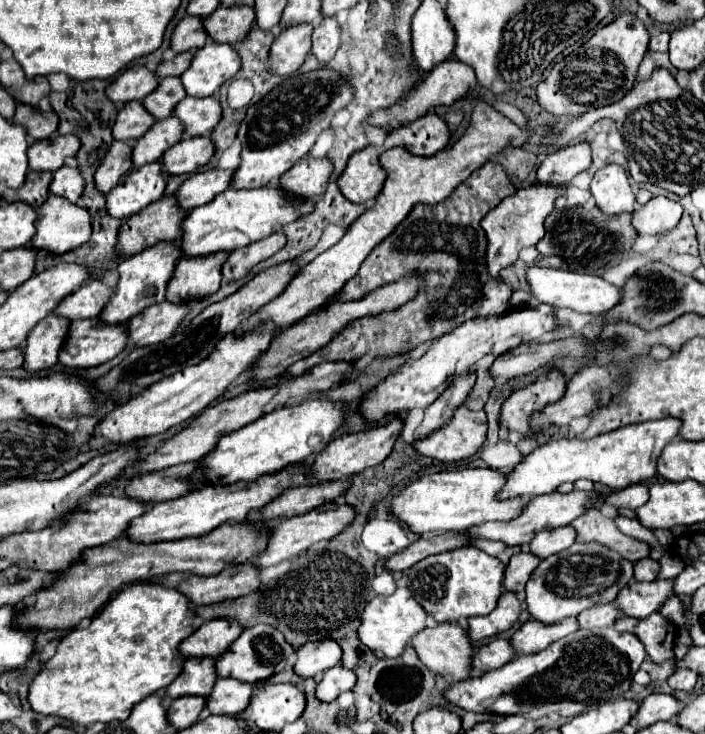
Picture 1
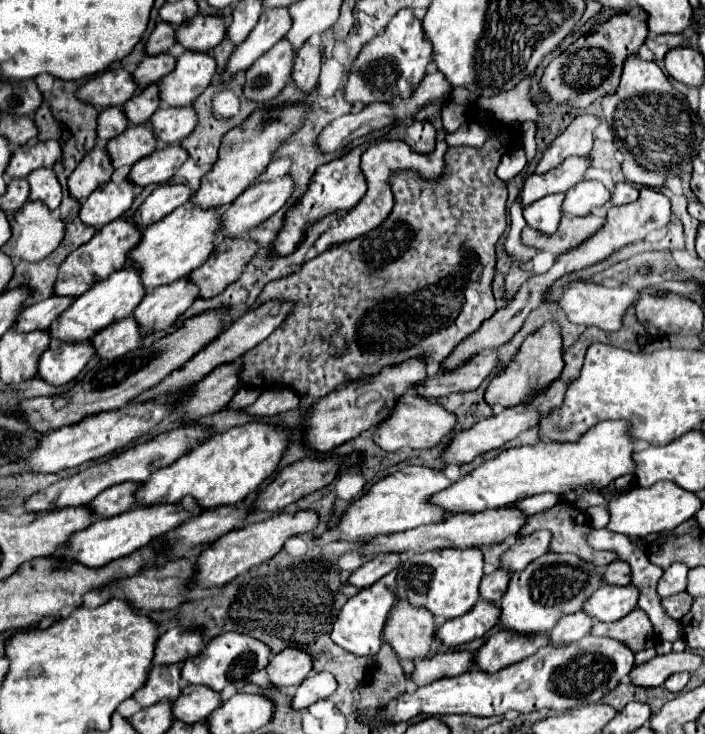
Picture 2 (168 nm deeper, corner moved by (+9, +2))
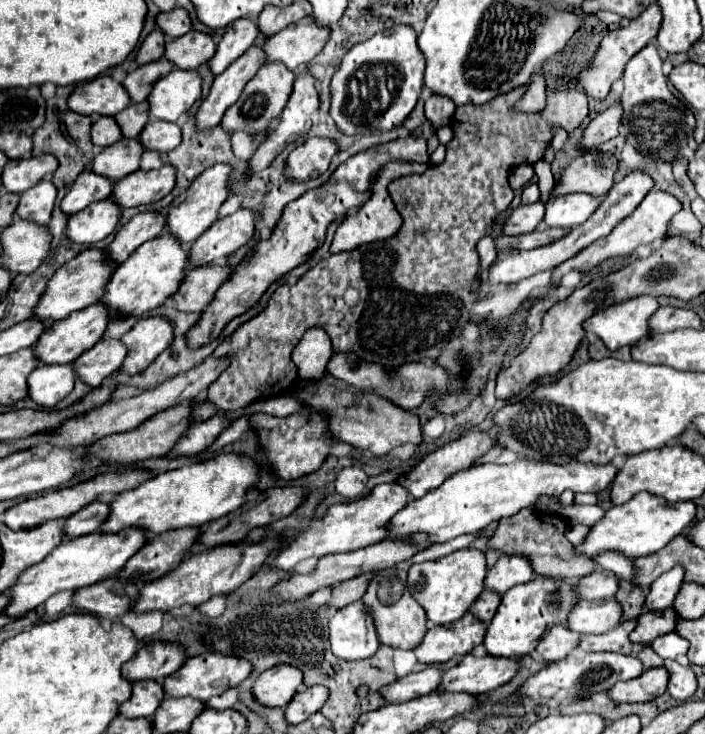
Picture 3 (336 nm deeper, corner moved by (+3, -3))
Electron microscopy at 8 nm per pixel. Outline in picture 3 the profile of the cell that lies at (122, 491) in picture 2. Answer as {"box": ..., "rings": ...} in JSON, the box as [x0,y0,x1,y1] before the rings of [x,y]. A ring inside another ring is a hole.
{"box":[64,501,110,537],"rings":[[[94,501],[90,505],[86,505],[84,509],[80,509],[78,513],[70,515],[66,519],[64,531],[68,533],[68,537],[80,537],[80,535],[94,533],[108,519],[108,513],[110,513],[110,505],[108,503]]]}

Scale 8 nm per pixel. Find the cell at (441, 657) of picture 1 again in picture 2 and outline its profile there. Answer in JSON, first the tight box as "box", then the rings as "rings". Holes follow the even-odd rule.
{"box":[382,596,434,660],"rings":[[[400,596],[386,618],[382,634],[400,658],[412,660],[414,656],[426,658],[434,654],[430,650],[434,642],[434,628],[434,616],[426,608],[412,606],[406,596]]]}

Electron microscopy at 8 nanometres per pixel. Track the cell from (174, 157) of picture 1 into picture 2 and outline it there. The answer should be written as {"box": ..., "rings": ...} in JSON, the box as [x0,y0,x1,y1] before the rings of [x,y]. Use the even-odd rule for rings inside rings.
{"box":[126,146,188,188],"rings":[[[166,146],[134,164],[126,178],[142,188],[148,184],[166,184],[174,176],[174,172],[184,164],[186,158],[188,156],[184,148]]]}

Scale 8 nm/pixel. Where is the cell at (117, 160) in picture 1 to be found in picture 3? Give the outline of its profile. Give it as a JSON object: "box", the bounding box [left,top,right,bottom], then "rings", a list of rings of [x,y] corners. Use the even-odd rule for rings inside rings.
{"box":[60,169,114,215],"rings":[[[84,169],[84,173],[80,173],[80,177],[74,181],[68,195],[62,199],[60,209],[68,215],[78,213],[92,201],[112,197],[112,191],[114,183],[108,181],[108,177],[96,177],[96,173],[88,173],[88,169]]]}

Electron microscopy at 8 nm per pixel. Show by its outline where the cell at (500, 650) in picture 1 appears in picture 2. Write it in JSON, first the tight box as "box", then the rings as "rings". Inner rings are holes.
{"box":[410,650,470,686],"rings":[[[448,650],[444,654],[440,652],[430,658],[418,660],[410,678],[416,686],[426,686],[426,684],[440,680],[440,678],[460,676],[466,672],[466,668],[470,668],[470,652]]]}

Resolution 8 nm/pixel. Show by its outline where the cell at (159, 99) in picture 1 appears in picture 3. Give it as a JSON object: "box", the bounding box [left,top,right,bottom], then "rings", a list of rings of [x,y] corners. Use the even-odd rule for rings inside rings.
{"box":[114,101,150,137],"rings":[[[148,101],[142,103],[130,103],[122,113],[114,115],[116,123],[122,129],[124,137],[138,137],[144,129],[144,125],[150,121],[148,113]]]}

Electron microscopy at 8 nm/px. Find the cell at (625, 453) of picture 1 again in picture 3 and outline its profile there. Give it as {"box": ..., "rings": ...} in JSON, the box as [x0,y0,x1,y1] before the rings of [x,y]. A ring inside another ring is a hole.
{"box":[390,459,618,543],"rings":[[[518,459],[508,465],[476,465],[472,469],[466,469],[464,473],[452,475],[448,481],[444,481],[438,489],[426,493],[420,499],[412,499],[400,513],[396,513],[390,521],[390,537],[408,537],[412,533],[428,533],[432,543],[444,543],[464,533],[476,533],[490,525],[492,521],[500,521],[504,517],[512,517],[524,507],[536,505],[540,497],[558,497],[562,491],[570,489],[574,493],[600,493],[604,491],[616,477],[618,469],[612,463],[596,465],[596,463],[580,463],[570,461],[568,465],[556,465],[550,461],[532,461],[532,459]]]}

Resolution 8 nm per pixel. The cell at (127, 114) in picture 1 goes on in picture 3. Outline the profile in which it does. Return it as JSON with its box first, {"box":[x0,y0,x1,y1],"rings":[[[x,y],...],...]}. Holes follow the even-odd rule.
{"box":[92,117,122,147],"rings":[[[100,117],[92,123],[92,143],[100,147],[108,147],[122,137],[122,129],[118,127],[114,117]]]}

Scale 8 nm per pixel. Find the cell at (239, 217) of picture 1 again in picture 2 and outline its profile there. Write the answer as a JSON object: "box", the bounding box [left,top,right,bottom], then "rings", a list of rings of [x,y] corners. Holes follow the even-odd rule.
{"box":[128,204,218,290],"rings":[[[192,204],[176,208],[158,224],[146,228],[140,242],[128,254],[128,262],[132,262],[140,270],[144,290],[154,290],[158,286],[186,278],[194,268],[204,264],[206,256],[210,256],[210,252],[214,250],[218,228],[218,210],[202,210]]]}

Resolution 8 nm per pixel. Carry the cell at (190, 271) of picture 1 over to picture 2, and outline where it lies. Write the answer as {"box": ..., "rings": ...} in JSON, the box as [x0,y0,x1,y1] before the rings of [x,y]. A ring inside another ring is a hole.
{"box":[132,278,198,338],"rings":[[[188,278],[148,292],[132,314],[142,330],[142,338],[156,330],[168,330],[170,326],[174,326],[178,316],[186,312],[196,296],[198,288],[188,284]]]}

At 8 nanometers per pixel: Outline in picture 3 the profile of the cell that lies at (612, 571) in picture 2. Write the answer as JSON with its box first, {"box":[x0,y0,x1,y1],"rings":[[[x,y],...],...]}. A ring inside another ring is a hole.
{"box":[576,571,620,601],"rings":[[[594,571],[586,577],[582,577],[576,585],[578,593],[582,599],[588,601],[596,601],[596,599],[610,599],[618,593],[620,585],[618,585],[618,577],[612,571]]]}

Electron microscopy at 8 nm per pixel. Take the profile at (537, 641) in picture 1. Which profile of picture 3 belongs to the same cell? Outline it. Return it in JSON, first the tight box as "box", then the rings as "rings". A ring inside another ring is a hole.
{"box":[440,653,516,695],"rings":[[[468,653],[456,667],[444,673],[440,691],[456,691],[456,693],[472,693],[482,695],[506,685],[516,675],[516,657],[492,657],[482,655],[476,657]]]}

